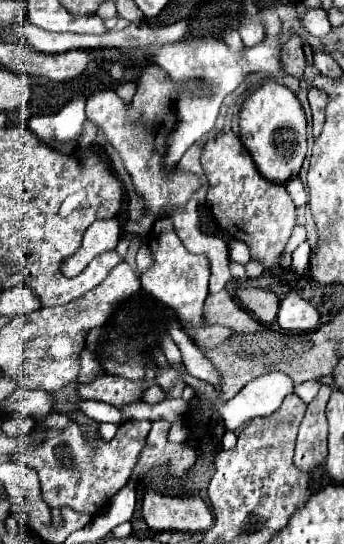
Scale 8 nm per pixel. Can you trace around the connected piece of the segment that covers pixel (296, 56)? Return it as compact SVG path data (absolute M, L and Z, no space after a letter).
M293 36L289 42L285 42L285 52L283 52L283 64L285 72L293 76L301 76L305 70L305 54L303 54L303 44L297 36Z

